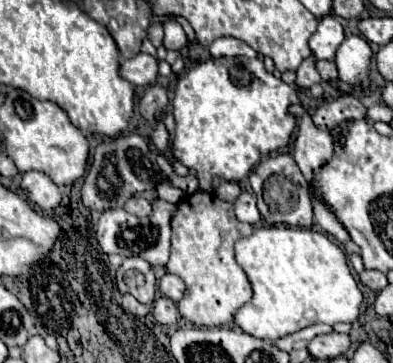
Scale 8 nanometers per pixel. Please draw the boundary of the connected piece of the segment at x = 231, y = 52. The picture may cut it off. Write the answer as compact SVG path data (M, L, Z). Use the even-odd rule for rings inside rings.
M220 37L210 45L210 55L212 57L234 57L234 55L244 55L244 57L256 57L256 51L246 45L240 39L234 37Z

